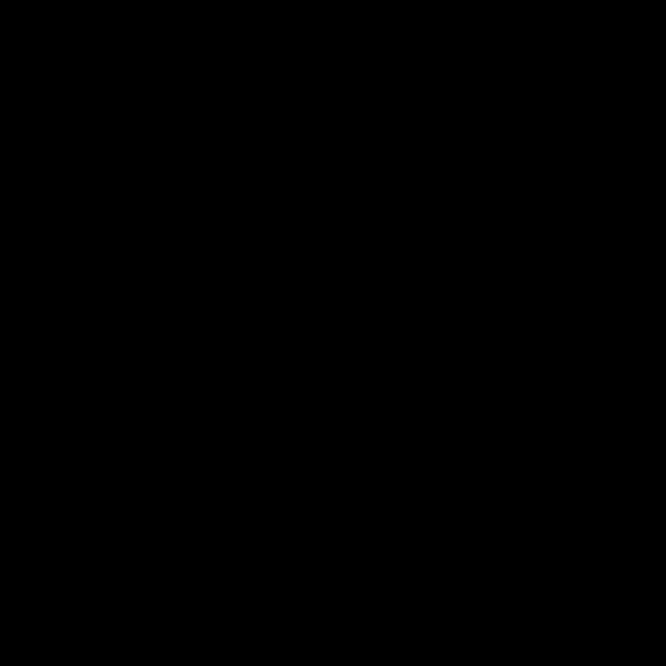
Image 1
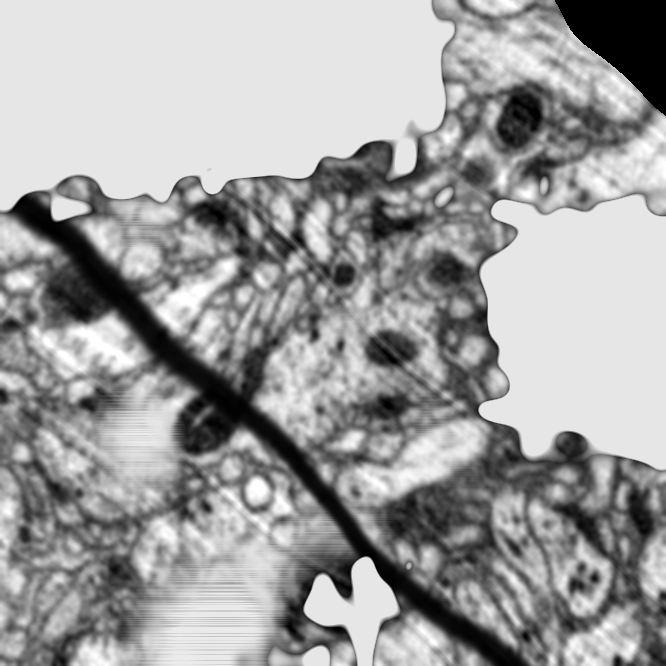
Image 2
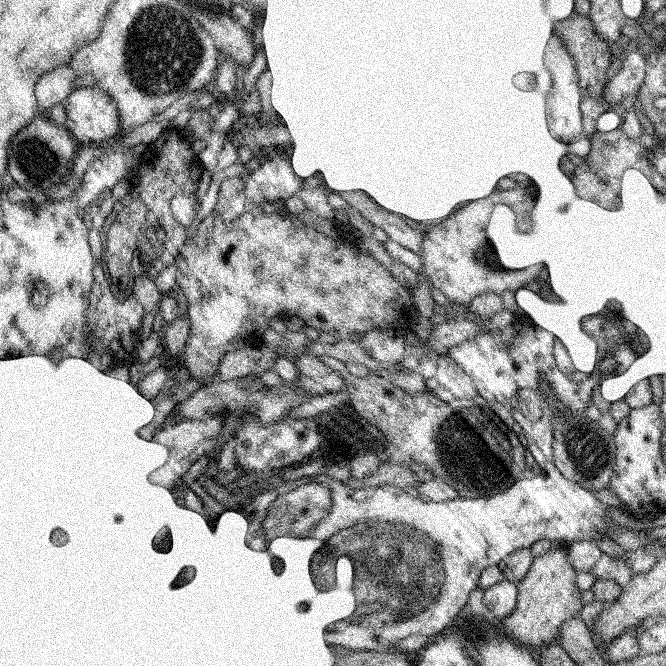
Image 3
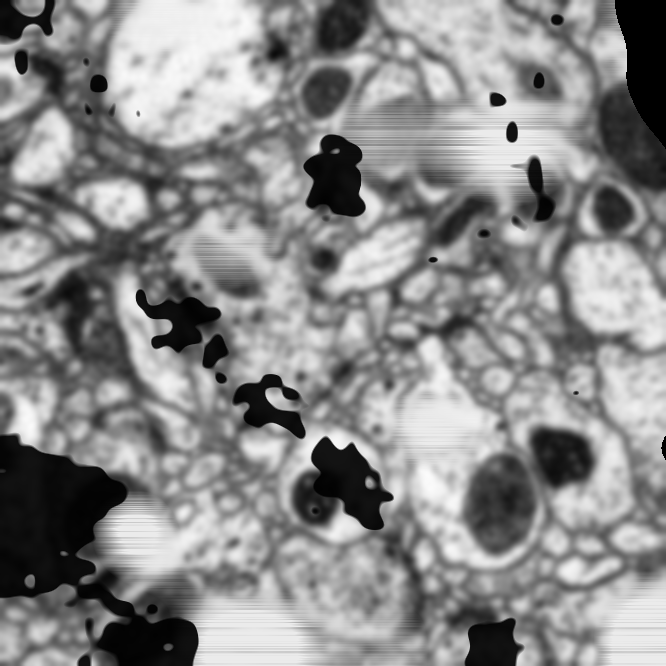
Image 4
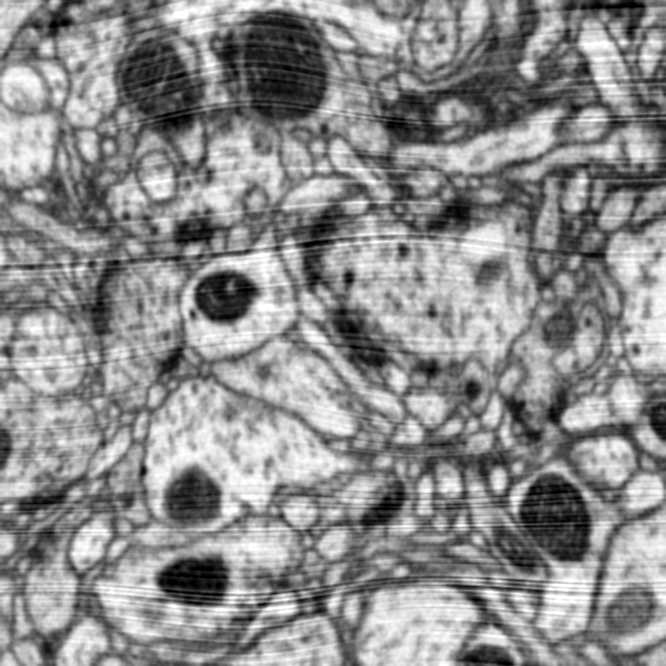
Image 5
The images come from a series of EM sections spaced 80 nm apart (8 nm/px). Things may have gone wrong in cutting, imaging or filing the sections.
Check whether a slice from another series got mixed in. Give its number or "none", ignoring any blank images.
none

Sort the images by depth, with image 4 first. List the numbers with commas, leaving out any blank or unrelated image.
4, 2, 5, 3

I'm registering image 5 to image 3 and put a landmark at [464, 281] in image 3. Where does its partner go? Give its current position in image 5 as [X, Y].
[257, 270]

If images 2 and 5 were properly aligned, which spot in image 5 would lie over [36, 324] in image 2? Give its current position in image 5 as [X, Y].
[145, 487]

